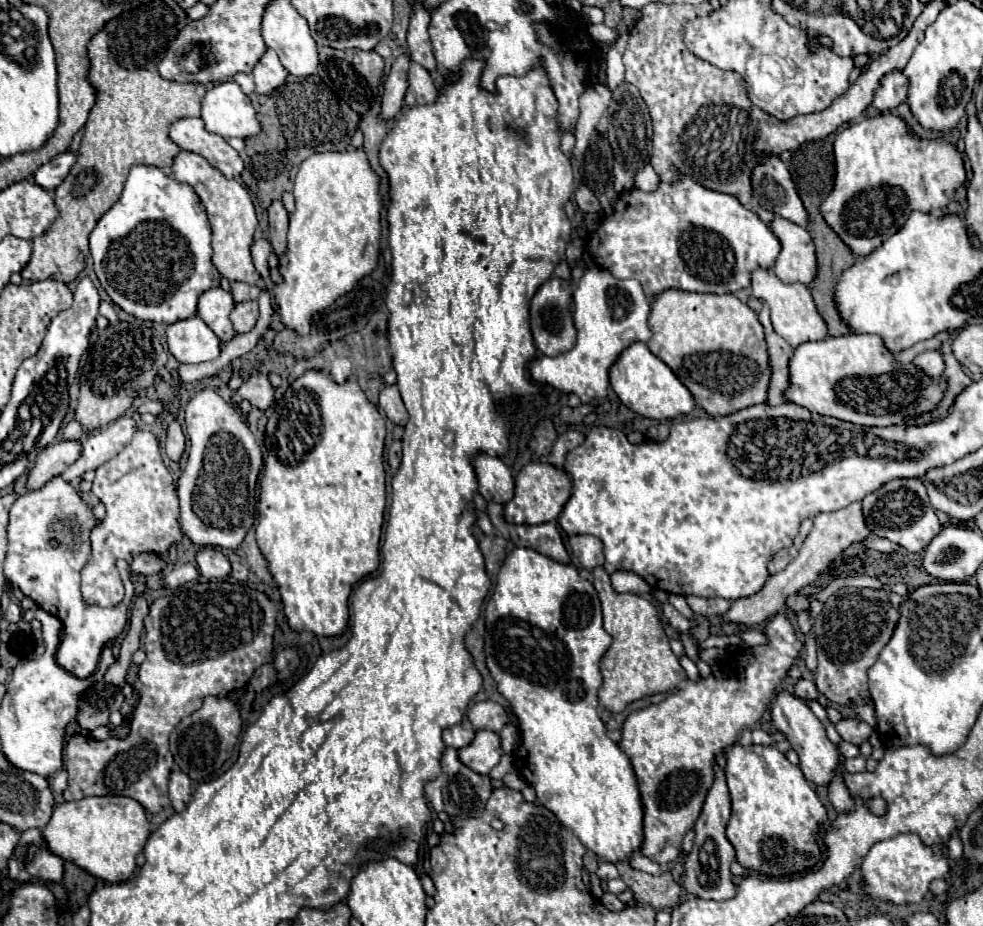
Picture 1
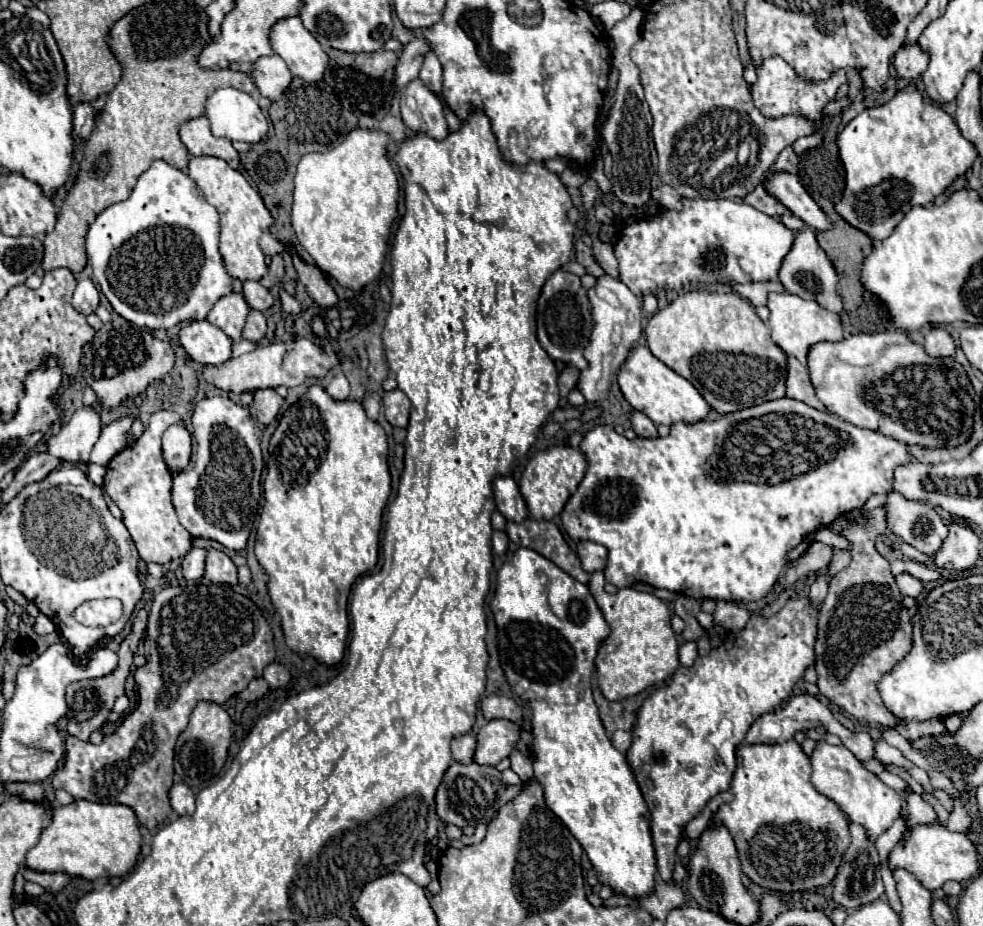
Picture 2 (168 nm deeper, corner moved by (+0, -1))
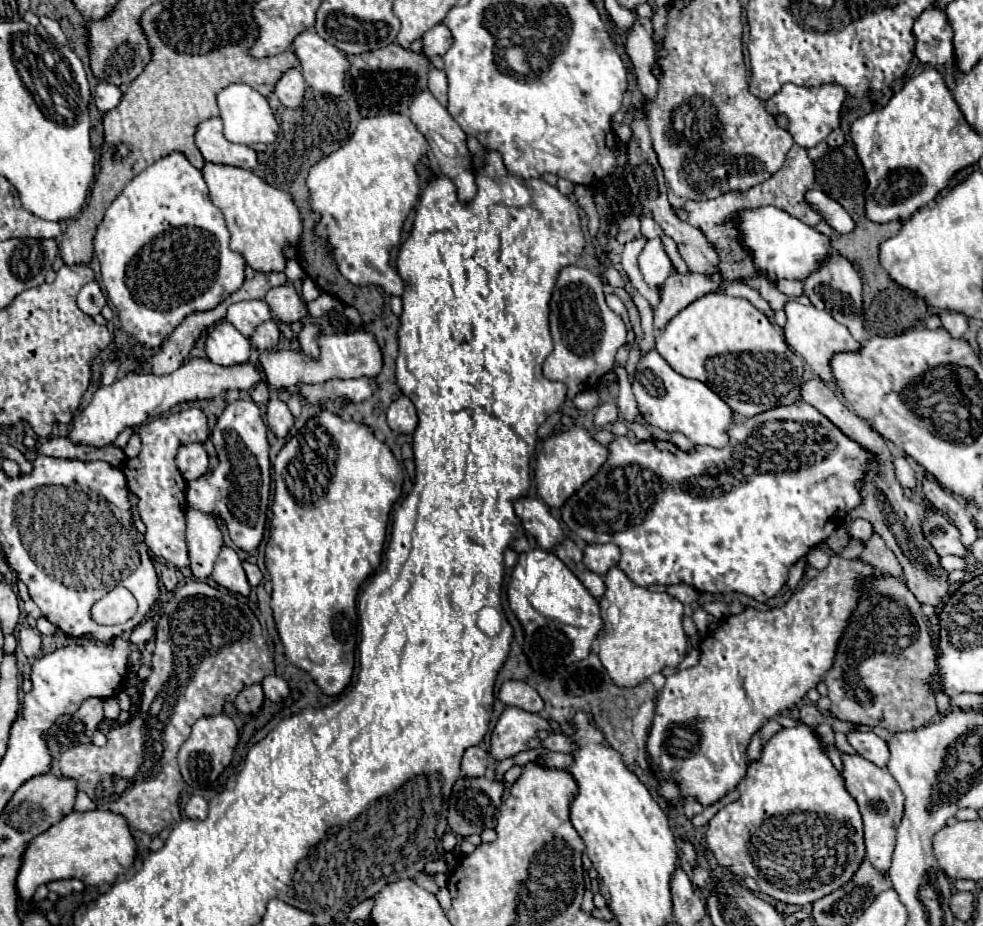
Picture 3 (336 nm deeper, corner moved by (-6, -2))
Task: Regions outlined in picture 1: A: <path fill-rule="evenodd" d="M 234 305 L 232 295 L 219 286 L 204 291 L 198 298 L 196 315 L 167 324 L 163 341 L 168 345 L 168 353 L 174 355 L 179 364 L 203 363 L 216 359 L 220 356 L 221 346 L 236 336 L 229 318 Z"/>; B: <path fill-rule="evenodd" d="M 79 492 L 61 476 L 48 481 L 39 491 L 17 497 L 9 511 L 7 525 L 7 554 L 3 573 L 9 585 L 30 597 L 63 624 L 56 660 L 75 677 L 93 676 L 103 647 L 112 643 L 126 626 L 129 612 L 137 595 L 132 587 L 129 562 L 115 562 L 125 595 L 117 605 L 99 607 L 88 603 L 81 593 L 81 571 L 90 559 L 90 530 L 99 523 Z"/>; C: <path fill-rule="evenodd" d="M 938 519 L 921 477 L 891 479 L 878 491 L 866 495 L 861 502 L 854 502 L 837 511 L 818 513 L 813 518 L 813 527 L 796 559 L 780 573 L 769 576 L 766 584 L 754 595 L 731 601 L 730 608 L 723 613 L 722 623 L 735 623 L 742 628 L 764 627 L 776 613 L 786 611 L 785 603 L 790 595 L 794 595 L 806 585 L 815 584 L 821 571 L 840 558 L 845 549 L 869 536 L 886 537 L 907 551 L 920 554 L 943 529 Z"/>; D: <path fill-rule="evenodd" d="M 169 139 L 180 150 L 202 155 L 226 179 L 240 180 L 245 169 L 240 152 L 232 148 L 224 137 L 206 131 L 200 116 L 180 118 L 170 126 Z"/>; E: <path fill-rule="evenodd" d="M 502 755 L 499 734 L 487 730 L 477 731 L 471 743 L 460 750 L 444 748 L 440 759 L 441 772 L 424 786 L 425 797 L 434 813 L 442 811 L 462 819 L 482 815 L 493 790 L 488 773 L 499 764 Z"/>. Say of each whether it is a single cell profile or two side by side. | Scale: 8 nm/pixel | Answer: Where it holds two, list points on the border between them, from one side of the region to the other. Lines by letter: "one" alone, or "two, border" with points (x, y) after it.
A: two, border (197, 314), (210, 329), (222, 344)
B: one
C: two, border (861, 501), (864, 525), (871, 535)
D: one
E: two, border (457, 750), (457, 758), (465, 766), (478, 774), (487, 775)

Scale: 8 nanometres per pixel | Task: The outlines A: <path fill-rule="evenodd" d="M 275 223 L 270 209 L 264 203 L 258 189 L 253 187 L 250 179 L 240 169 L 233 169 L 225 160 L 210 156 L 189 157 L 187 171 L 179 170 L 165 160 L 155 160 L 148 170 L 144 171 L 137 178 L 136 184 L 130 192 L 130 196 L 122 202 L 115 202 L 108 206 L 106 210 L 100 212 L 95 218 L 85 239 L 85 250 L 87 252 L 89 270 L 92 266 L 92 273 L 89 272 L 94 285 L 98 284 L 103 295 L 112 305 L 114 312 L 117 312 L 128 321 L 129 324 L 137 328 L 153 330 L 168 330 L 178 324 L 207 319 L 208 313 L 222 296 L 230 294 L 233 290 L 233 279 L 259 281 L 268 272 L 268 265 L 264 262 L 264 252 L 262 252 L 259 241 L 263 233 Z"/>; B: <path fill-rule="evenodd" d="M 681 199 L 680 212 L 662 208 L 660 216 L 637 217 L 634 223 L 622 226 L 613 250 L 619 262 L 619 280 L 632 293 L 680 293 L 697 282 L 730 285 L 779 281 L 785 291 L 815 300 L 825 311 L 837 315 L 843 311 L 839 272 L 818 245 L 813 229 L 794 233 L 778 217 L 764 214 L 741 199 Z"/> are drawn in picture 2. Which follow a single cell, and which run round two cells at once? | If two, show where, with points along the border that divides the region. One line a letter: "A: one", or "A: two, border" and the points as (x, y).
A: two, border (186, 171), (203, 197), (217, 211), (220, 228), (218, 250), (225, 270), (233, 278)
B: two, border (795, 233), (791, 247), (783, 257), (778, 270), (779, 280)

